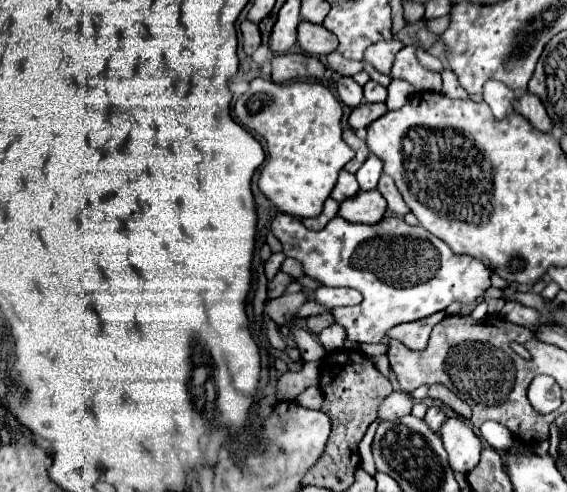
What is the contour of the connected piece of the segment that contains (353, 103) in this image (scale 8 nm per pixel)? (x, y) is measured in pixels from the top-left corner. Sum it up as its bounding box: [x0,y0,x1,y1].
[336,77,364,107]

